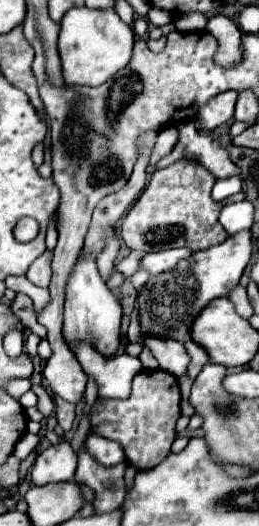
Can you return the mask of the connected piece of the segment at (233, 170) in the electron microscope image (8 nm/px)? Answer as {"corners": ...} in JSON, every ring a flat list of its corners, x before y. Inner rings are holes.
{"corners":[[193,120,179,122,177,130,179,130,177,144,173,146,171,154,167,154,165,158,161,158,157,162,157,168,169,166,169,164,181,160,183,152,185,152,187,156,201,162,209,172,213,172,215,178,229,178,233,174,239,174,239,168,231,162,229,152,221,146,221,142,217,138,209,136,209,132,197,130]]}

